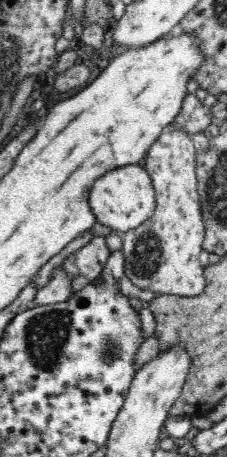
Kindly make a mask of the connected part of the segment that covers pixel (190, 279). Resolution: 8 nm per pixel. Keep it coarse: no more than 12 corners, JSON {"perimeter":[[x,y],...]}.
{"perimeter":[[192,134],[145,157],[156,209],[122,235],[125,276],[192,298],[206,235]]}

